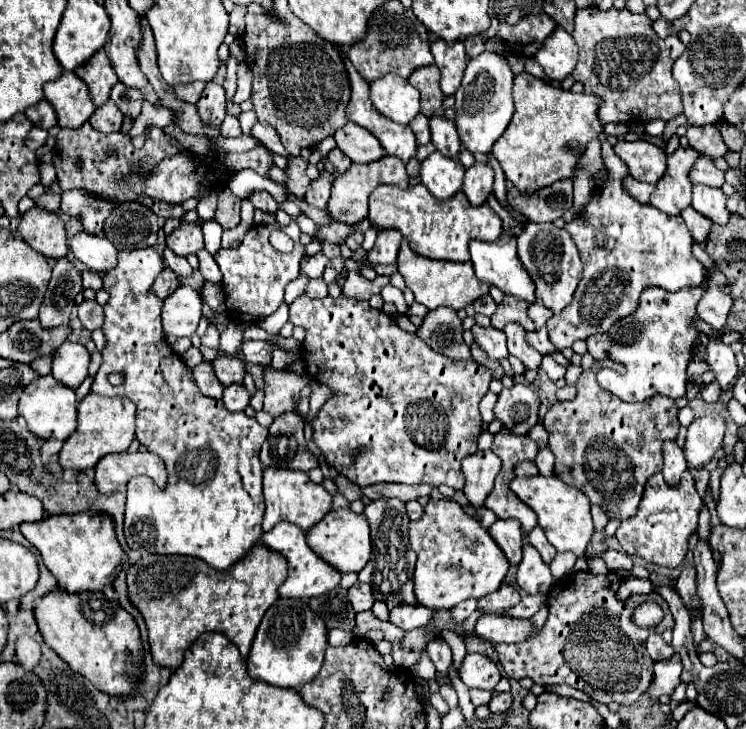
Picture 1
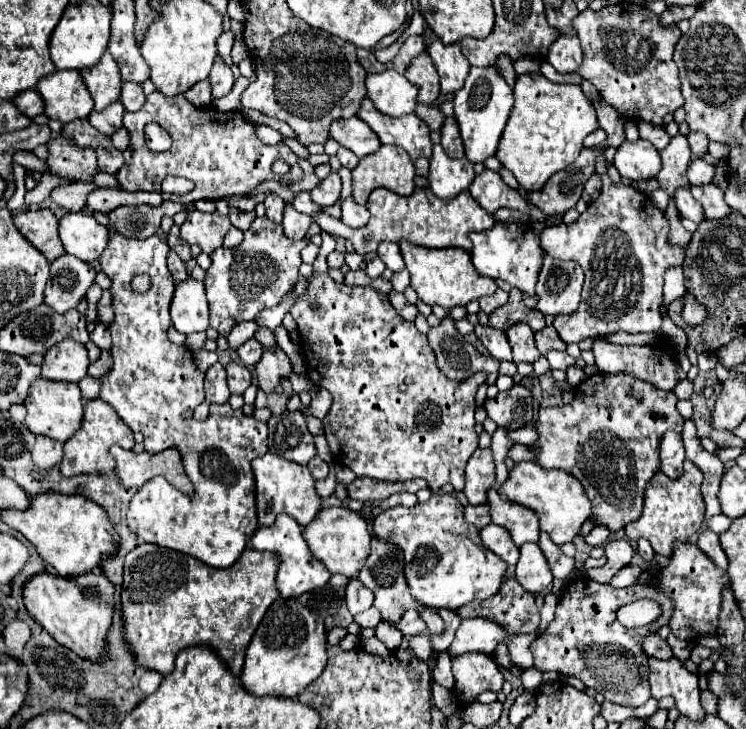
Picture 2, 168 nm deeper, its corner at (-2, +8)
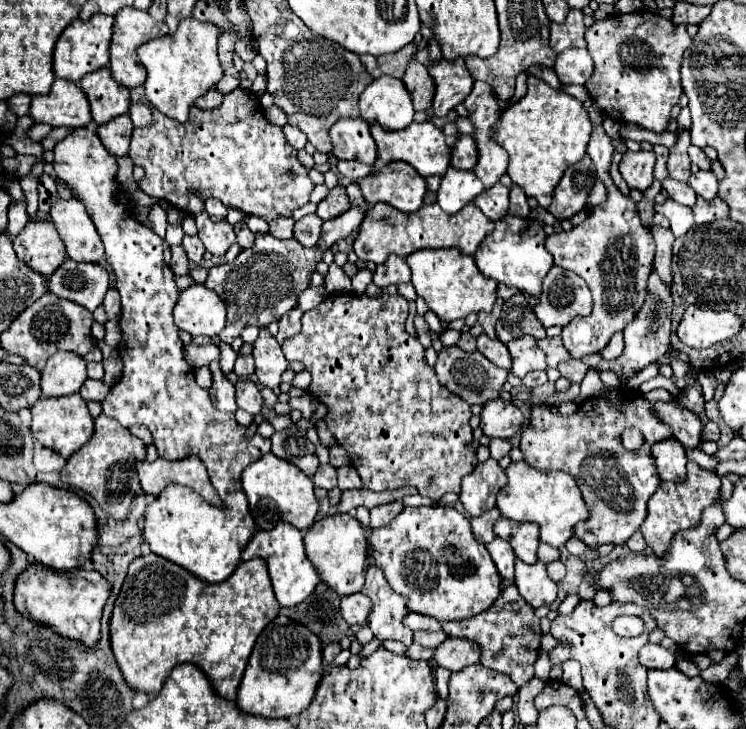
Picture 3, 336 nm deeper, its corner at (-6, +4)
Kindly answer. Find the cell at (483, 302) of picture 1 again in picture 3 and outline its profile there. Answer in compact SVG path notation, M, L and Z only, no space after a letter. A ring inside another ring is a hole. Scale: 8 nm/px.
M498 299L496 305L494 305L494 309L492 309L492 313L484 313L484 311L478 313L478 323L484 327L484 331L486 331L488 337L494 337L494 325L496 325L496 321L498 321L498 315L500 315L502 305L504 305L504 301Z

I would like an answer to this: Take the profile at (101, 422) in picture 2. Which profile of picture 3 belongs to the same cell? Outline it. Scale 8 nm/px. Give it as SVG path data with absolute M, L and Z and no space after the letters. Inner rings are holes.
M100 413L94 419L94 435L92 439L80 447L74 455L70 455L66 467L60 471L60 479L66 485L78 487L84 493L92 495L104 509L104 513L110 513L112 517L128 517L130 501L134 497L134 491L138 489L138 475L134 473L134 463L144 461L146 447L144 443L134 437L126 427L122 427L112 417Z

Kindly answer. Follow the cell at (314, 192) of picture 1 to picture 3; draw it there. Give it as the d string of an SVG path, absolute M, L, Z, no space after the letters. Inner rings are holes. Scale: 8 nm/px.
M336 185L334 189L330 189L330 193L326 195L326 199L322 199L322 201L318 203L316 215L326 221L326 219L330 219L330 217L338 217L338 215L344 213L346 209L350 209L346 189L344 189L342 185Z

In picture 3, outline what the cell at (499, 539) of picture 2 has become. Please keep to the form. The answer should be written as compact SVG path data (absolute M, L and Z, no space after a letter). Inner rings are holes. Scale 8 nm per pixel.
M496 537L494 541L486 543L486 549L490 551L490 555L492 555L492 559L498 567L500 577L506 579L506 581L512 581L514 579L514 561L516 561L516 557L514 557L514 551L510 549L510 545Z

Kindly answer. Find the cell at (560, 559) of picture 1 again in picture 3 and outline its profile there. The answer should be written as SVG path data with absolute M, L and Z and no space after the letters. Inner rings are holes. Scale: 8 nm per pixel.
M540 543L538 547L538 560L544 561L548 564L552 561L558 560L561 556L559 549L552 547L545 543Z

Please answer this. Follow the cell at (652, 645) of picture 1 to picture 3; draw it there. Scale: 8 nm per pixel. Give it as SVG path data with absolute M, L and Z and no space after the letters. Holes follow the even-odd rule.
M646 643L640 649L638 659L646 669L670 669L670 667L674 667L674 661L676 661L674 653L670 653L662 645L654 645L654 643Z

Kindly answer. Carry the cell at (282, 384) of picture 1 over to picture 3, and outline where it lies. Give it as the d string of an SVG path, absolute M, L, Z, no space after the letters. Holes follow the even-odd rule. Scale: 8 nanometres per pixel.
M268 329L260 331L260 337L254 341L254 361L256 361L256 377L264 387L276 389L280 385L280 377L288 367L288 361L276 343L276 339L268 333Z

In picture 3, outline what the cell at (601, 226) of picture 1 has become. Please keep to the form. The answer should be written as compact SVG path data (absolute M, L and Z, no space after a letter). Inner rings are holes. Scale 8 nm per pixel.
M594 127L588 141L588 155L596 167L598 179L608 189L608 199L602 205L590 209L588 217L580 225L572 227L570 231L558 231L546 237L546 251L554 257L554 265L580 275L594 295L592 315L574 319L562 329L564 347L574 359L580 359L588 353L598 353L602 347L606 347L616 331L622 331L640 313L648 297L648 277L654 269L656 245L652 233L640 223L636 203L614 185L608 173L612 153L614 147L610 137L602 127Z

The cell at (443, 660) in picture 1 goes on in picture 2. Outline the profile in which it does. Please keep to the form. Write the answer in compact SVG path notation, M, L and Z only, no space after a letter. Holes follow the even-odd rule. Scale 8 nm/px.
M418 607L418 615L424 619L424 623L428 625L428 631L432 635L440 635L444 631L444 621L442 621L442 617L434 609L430 609L430 607Z

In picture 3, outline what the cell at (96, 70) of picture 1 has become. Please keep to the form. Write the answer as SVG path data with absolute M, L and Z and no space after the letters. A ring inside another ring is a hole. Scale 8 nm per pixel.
M102 67L102 69L82 77L80 87L84 89L84 93L90 101L92 119L96 123L106 123L112 117L128 113L130 89L116 83L112 77L112 71L108 67Z

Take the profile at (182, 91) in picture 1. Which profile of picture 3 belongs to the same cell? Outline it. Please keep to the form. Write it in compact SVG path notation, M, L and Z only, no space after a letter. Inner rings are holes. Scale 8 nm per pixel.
M210 89L204 97L200 97L198 101L196 101L196 107L200 107L200 109L214 109L214 107L218 107L222 103L222 93L218 93L216 89Z

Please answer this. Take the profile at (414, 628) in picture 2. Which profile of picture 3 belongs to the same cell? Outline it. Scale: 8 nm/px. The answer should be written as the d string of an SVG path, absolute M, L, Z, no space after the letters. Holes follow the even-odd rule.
M414 631L414 641L424 645L424 647L438 647L442 641L446 639L444 631L436 631L436 633L428 633L428 631Z

